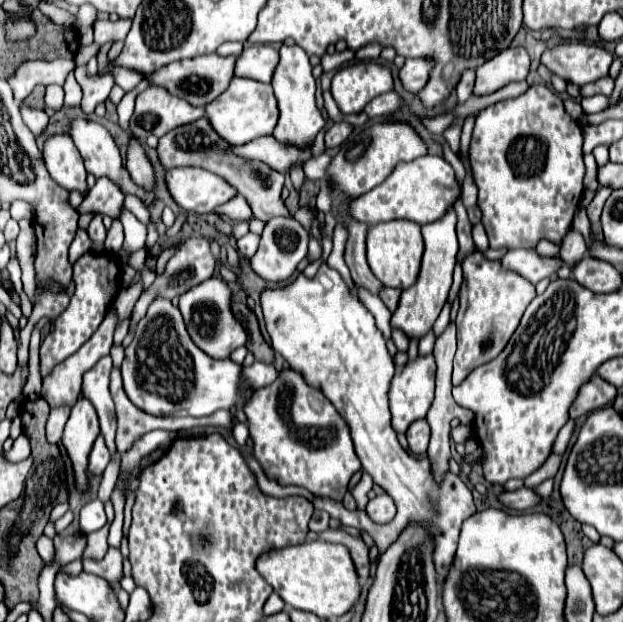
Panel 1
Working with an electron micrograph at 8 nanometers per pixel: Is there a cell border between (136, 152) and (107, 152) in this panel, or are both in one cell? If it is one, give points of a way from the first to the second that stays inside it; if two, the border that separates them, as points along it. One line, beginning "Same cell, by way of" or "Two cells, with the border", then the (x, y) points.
Two cells, with the border (124, 164), (125, 168), (129, 171), (129, 176), (134, 185), (137, 185), (138, 189), (143, 189), (146, 193), (153, 196)

